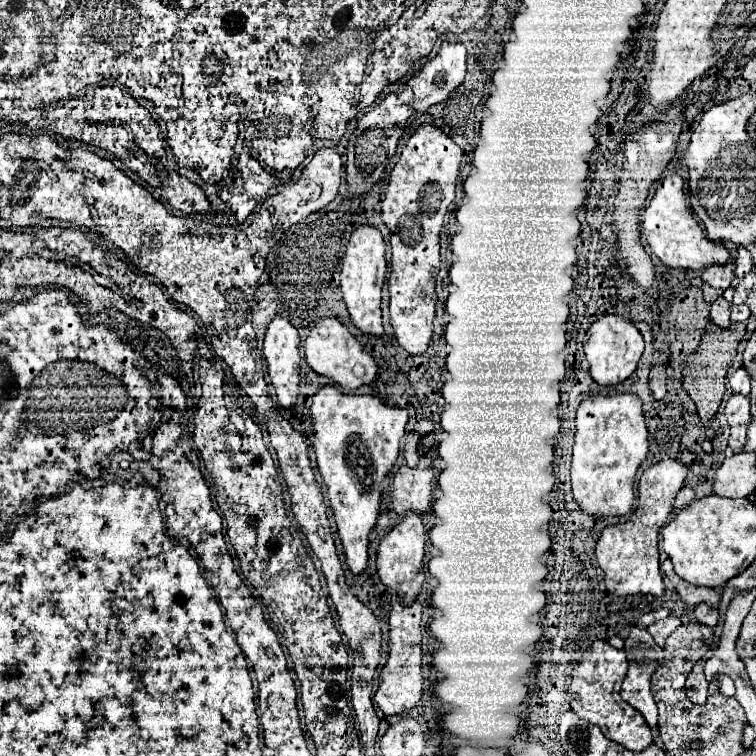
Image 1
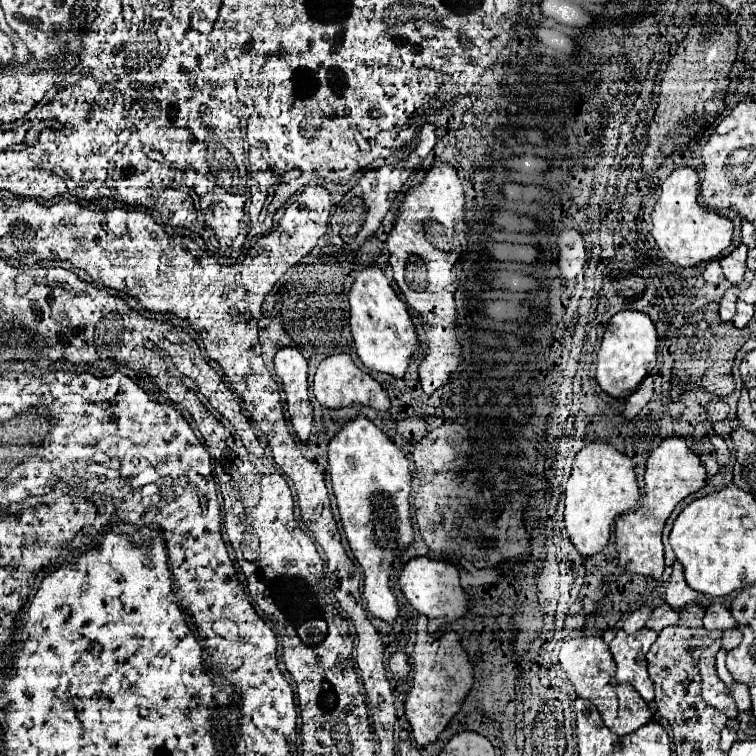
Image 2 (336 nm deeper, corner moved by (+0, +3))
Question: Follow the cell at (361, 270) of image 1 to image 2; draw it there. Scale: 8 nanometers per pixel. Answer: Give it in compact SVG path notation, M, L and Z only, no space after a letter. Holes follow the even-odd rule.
M378 266L364 268L350 292L350 328L356 344L358 358L370 370L390 374L394 378L404 378L414 352L420 352L420 338L414 328L414 318L408 306L400 302L392 286L388 284L384 272Z

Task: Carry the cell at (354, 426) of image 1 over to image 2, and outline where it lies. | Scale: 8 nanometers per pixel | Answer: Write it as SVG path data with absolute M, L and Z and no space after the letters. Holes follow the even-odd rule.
M358 416L330 440L328 464L346 540L364 570L364 598L368 610L384 622L394 622L398 616L398 604L388 586L388 568L394 558L414 542L410 520L410 462L376 424Z

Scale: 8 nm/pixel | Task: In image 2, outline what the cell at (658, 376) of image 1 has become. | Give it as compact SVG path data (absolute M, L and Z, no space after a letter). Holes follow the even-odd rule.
M648 376L648 378L644 380L644 384L642 384L634 394L628 396L622 416L628 418L628 420L632 420L632 418L650 402L650 398L652 398L652 376Z

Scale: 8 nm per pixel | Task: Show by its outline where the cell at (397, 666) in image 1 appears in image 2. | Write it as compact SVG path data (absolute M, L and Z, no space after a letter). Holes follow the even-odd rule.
M444 632L442 638L434 636L434 640L428 640L428 634L418 634L418 642L414 646L412 652L412 688L408 692L406 698L406 718L412 724L412 734L414 740L418 742L418 746L426 746L432 744L440 738L442 730L450 724L450 720L458 714L464 698L468 696L470 688L472 688L472 664L468 660L468 654L464 652L464 648L460 646L460 638L456 632Z

